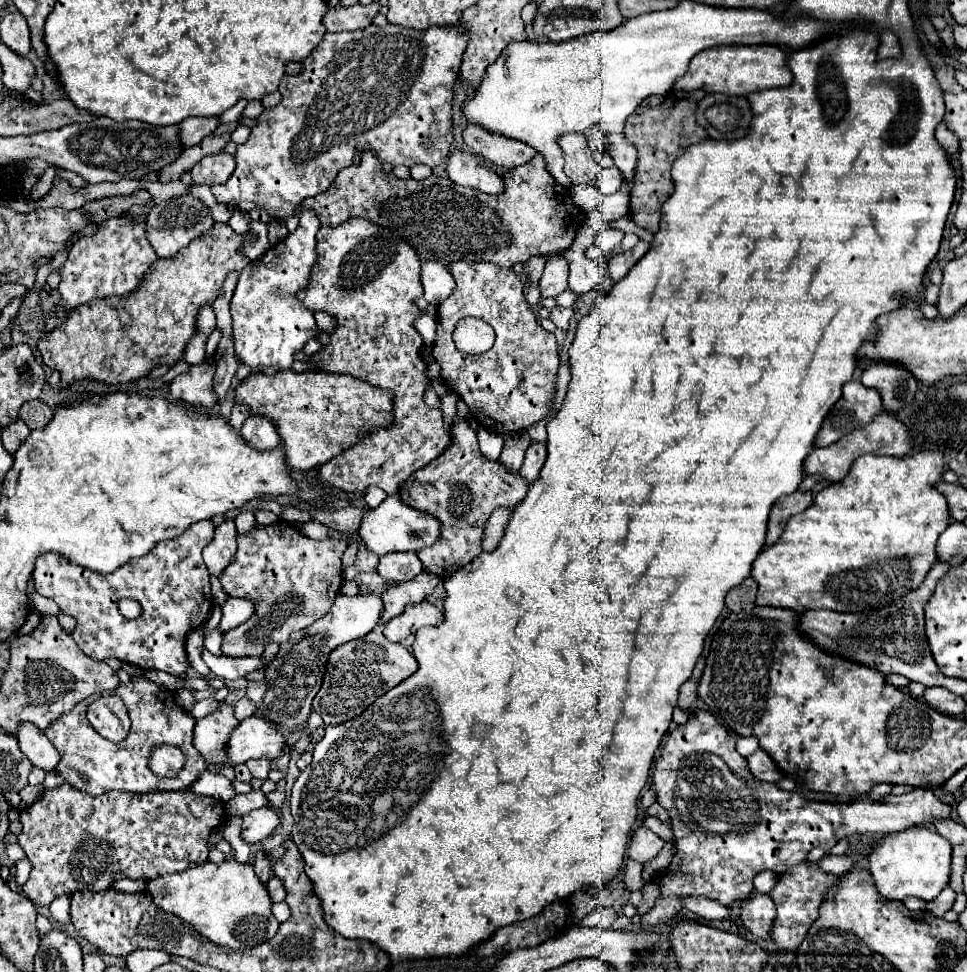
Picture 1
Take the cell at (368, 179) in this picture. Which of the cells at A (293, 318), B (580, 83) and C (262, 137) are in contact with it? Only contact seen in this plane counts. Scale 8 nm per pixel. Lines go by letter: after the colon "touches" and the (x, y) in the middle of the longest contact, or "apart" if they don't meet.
A: touches (314, 213)
B: touches (549, 172)
C: touches (325, 189)

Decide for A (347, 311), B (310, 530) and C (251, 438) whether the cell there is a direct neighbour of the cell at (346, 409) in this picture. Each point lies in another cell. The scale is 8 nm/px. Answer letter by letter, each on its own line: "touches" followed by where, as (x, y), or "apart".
A: touches (361, 431)
B: apart
C: touches (272, 423)

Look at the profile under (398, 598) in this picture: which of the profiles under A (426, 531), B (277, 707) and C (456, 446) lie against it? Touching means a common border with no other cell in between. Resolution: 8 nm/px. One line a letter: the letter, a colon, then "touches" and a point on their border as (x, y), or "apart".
A: apart
B: touches (380, 610)
C: touches (433, 574)

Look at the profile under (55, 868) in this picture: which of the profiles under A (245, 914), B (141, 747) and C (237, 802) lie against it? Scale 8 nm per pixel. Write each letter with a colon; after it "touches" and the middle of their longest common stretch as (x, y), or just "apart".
A: touches (177, 871)
B: touches (122, 791)
C: touches (224, 810)

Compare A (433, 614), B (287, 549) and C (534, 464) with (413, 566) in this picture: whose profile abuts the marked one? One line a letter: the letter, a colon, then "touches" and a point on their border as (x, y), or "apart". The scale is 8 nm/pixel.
A: apart
B: apart
C: apart

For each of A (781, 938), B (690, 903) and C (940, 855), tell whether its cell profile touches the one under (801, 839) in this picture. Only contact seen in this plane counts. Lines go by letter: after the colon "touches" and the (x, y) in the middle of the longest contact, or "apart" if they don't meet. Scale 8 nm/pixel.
A: touches (792, 866)
B: touches (702, 897)
C: touches (909, 826)

